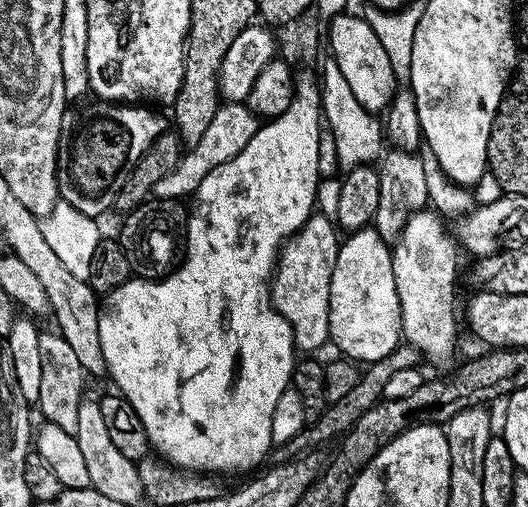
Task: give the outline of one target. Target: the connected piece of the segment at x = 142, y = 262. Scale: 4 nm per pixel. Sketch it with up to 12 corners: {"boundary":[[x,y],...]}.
{"boundary":[[150,198],[124,217],[130,273],[159,280],[185,259],[190,213]]}

